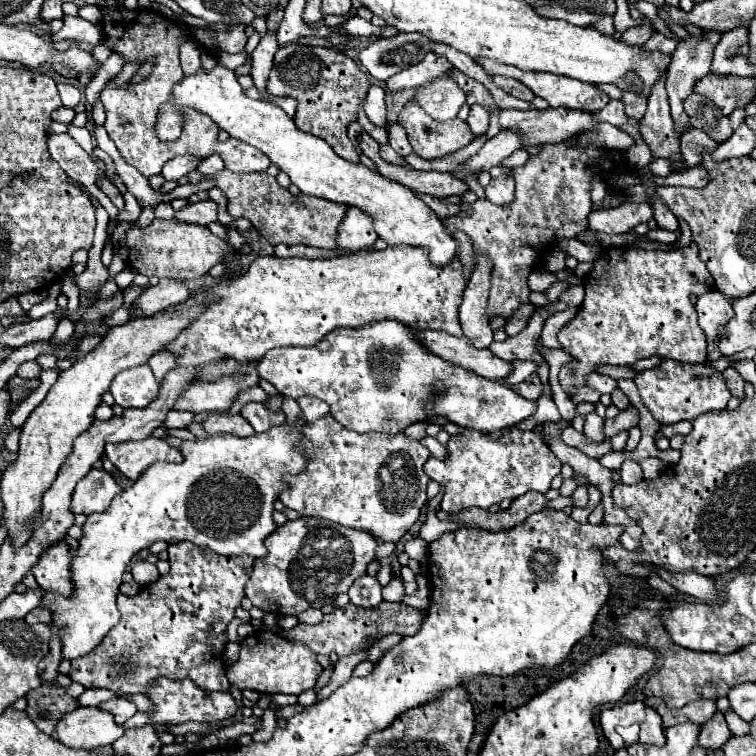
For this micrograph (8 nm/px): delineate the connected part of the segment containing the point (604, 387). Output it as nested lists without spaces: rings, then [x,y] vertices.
[[[591,372],[591,374],[587,376],[585,386],[593,388],[593,390],[597,390],[597,392],[601,392],[601,394],[611,394],[613,388],[617,386],[617,382],[615,382],[613,378],[609,378],[609,376],[601,376],[601,374]]]

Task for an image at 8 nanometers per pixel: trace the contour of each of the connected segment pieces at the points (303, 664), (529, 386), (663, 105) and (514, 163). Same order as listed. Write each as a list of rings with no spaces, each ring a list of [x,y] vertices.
[[[257,630],[241,642],[239,660],[227,668],[227,678],[239,690],[249,688],[263,694],[295,694],[313,688],[321,676],[323,666],[317,662],[317,656],[303,642],[293,642],[283,636],[273,634],[271,630]]]
[[[535,374],[535,378],[531,378],[531,382],[523,382],[523,386],[515,386],[515,392],[523,394],[523,398],[537,400],[537,398],[541,396],[541,382],[539,382],[539,376]]]
[[[665,76],[657,78],[657,82],[651,88],[649,106],[647,106],[647,112],[643,116],[643,122],[639,124],[639,130],[641,130],[643,140],[651,148],[653,156],[655,158],[669,158],[673,164],[673,170],[675,170],[675,162],[679,162],[679,136],[673,130],[673,118],[669,112],[669,100],[667,100],[667,92],[665,92]]]
[[[519,149],[511,154],[511,156],[503,160],[503,162],[501,162],[501,165],[515,168],[524,165],[529,157],[530,154],[526,150]]]

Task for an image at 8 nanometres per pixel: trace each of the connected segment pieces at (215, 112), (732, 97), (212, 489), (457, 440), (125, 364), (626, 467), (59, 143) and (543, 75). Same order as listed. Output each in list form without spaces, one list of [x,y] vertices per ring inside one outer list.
[[[217,64],[213,70],[201,68],[195,74],[185,74],[173,86],[173,100],[163,104],[159,110],[155,124],[159,140],[173,142],[181,136],[183,130],[181,108],[195,108],[197,112],[207,114],[229,136],[259,148],[281,172],[285,172],[291,178],[291,182],[303,194],[367,210],[367,214],[375,218],[375,230],[379,238],[389,246],[409,244],[417,248],[427,248],[431,264],[439,268],[451,264],[457,258],[459,242],[445,230],[441,218],[409,188],[383,178],[379,172],[373,172],[363,164],[355,166],[343,160],[333,152],[333,148],[325,140],[319,140],[313,134],[297,130],[293,118],[289,118],[279,106],[249,98],[231,70]]]
[[[707,74],[695,84],[695,92],[711,98],[725,116],[731,114],[739,102],[749,104],[755,100],[755,80],[753,78],[715,78],[715,74]]]
[[[299,416],[295,422],[285,420],[281,426],[271,426],[267,432],[253,434],[249,438],[239,438],[231,434],[217,434],[197,440],[183,440],[181,464],[151,464],[131,488],[117,494],[111,506],[101,514],[87,516],[83,526],[83,538],[79,540],[79,550],[71,566],[77,594],[75,598],[59,598],[57,594],[45,594],[41,606],[53,612],[53,622],[63,628],[63,658],[73,660],[89,654],[103,636],[119,622],[121,614],[115,606],[115,598],[121,586],[121,576],[125,566],[131,562],[133,554],[145,550],[153,542],[193,542],[199,548],[211,550],[221,556],[251,556],[263,558],[267,548],[263,540],[277,530],[273,520],[273,504],[279,500],[281,490],[285,490],[283,476],[299,474],[307,466],[307,454],[303,444],[303,428],[307,420]]]
[[[513,428],[499,440],[475,430],[463,430],[463,434],[451,436],[447,448],[447,460],[429,458],[423,466],[431,480],[445,484],[445,496],[441,500],[441,510],[445,512],[459,512],[471,506],[489,508],[491,504],[499,504],[505,498],[515,500],[531,490],[545,494],[551,488],[551,480],[561,472],[561,462],[557,456],[535,432],[529,430],[521,432]]]
[[[183,310],[183,314],[155,314],[151,318],[129,320],[123,326],[111,328],[97,348],[59,374],[59,380],[53,384],[45,400],[23,424],[19,456],[3,472],[1,498],[5,510],[1,522],[7,528],[7,538],[11,540],[13,550],[19,550],[31,538],[33,524],[41,512],[41,496],[47,488],[51,488],[59,468],[67,462],[73,450],[73,440],[93,424],[95,408],[101,404],[101,396],[109,390],[113,378],[127,368],[145,364],[155,352],[159,352],[159,346],[163,346],[163,342],[171,342],[171,338],[175,338],[175,334],[179,334],[191,318],[195,318],[195,314],[191,314],[191,310]]]
[[[623,462],[619,468],[619,474],[621,474],[623,484],[635,484],[635,482],[643,480],[643,470],[637,462]]]
[[[51,134],[49,140],[47,140],[47,146],[49,146],[51,158],[59,162],[59,166],[67,172],[67,176],[71,180],[81,182],[89,190],[89,194],[99,200],[99,204],[107,210],[109,220],[117,220],[119,210],[95,186],[95,180],[97,180],[97,164],[89,158],[89,154],[69,134]]]
[[[479,60],[479,64],[485,68],[485,72],[489,76],[505,76],[505,78],[515,78],[519,82],[523,82],[527,88],[533,90],[535,96],[539,98],[545,98],[549,102],[549,106],[553,108],[571,108],[571,110],[585,110],[585,112],[595,112],[595,110],[601,110],[609,98],[607,94],[603,94],[597,86],[593,84],[585,84],[585,82],[579,82],[579,80],[573,80],[573,78],[567,78],[567,76],[559,76],[559,74],[549,74],[549,72],[523,72],[519,68],[507,68],[503,64],[497,64],[497,62],[491,62],[491,60]]]

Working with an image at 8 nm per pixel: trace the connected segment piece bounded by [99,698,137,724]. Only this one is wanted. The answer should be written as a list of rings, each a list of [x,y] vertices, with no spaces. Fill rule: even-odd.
[[[113,698],[113,700],[101,702],[99,708],[105,710],[105,712],[111,712],[115,716],[115,722],[117,724],[123,724],[127,718],[131,718],[137,712],[137,708],[131,702],[123,700],[123,698]]]

